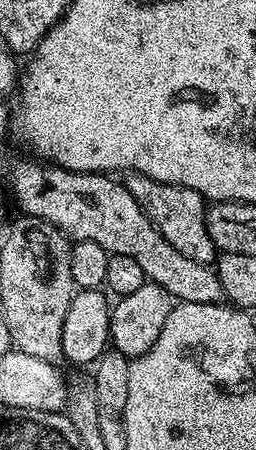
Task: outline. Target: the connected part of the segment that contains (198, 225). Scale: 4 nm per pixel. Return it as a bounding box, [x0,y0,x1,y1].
[124,175,216,265]

